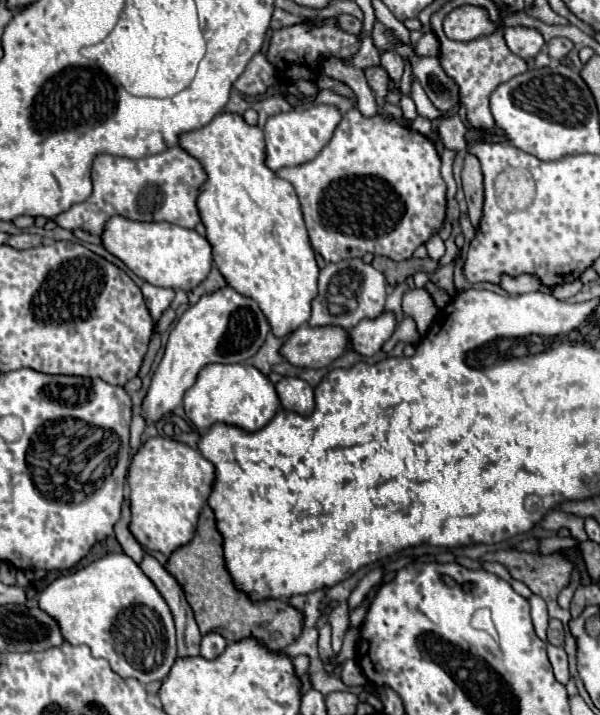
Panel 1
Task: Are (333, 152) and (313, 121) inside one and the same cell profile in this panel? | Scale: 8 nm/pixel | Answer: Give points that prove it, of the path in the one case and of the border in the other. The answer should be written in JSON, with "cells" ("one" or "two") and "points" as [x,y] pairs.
{"cells":"two","points":[[276,172],[284,167],[300,166],[316,158],[317,154],[321,152],[333,137],[333,132],[342,120],[342,116]]}

